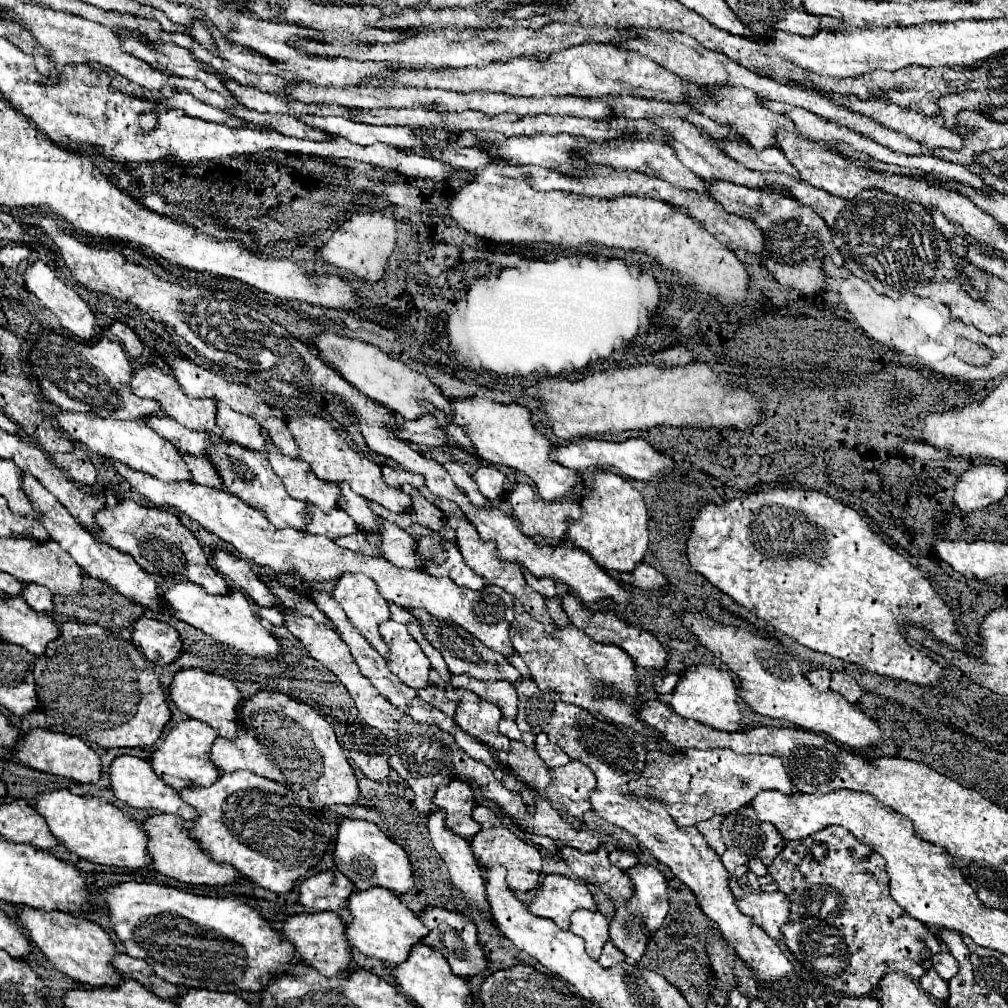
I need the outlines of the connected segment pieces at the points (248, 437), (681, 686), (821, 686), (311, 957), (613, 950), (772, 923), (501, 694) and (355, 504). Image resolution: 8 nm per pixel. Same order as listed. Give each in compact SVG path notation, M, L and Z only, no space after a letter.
M216 402L216 404L218 404L218 426L222 428L222 438L226 442L238 444L248 450L266 452L266 440L262 434L262 426L256 420L234 412L222 402Z
M698 666L698 668L690 668L684 672L682 680L674 688L670 706L682 718L702 722L716 730L724 730L724 732L736 730L738 732L738 730L742 730L742 712L734 698L738 698L738 688L728 672L712 668L712 666Z
M812 670L806 674L806 678L810 680L810 684L814 688L818 688L820 692L826 692L830 686L830 672L828 670Z
M306 912L306 914L292 914L282 922L282 928L278 934L292 942L296 954L300 956L302 962L318 970L322 976L334 978L340 972L350 970L350 946L344 938L344 928L342 920L338 918L336 912Z
M606 942L604 944L604 952L602 952L602 956L600 956L600 966L604 966L604 968L612 968L612 966L616 966L616 964L620 964L620 962L624 962L626 960L626 956L612 944L612 942Z
M744 890L746 896L738 900L738 908L742 914L750 916L756 926L760 926L774 942L782 944L782 924L790 920L790 900L780 894L766 894L766 892L750 892Z
M456 674L452 676L452 686L454 688L464 688L470 690L474 694L478 694L482 700L486 702L494 702L504 718L514 720L518 716L518 698L516 698L516 690L510 682L506 680L498 680L498 682L482 682L476 678L470 678L468 674Z
M346 482L340 484L342 496L340 496L340 508L366 532L382 532L380 526L380 516L376 516L370 510L370 504L366 502L366 498L362 498L360 494L356 494Z

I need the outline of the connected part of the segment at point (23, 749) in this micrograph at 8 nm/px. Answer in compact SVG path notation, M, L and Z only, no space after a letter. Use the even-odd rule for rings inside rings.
M34 728L18 738L16 746L12 748L12 756L24 766L30 766L34 770L42 770L48 774L60 774L74 782L98 782L98 776L100 776L98 754L90 746L86 746L82 738L68 736L62 732Z

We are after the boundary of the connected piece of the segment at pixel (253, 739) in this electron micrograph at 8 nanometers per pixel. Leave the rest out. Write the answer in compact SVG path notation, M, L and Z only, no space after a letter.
M262 690L262 692L256 692L254 696L246 698L240 706L240 712L238 712L238 738L214 740L214 746L210 746L208 758L222 772L248 770L258 776L270 778L278 784L290 786L290 790L294 790L294 792L308 790L310 802L314 802L314 806L326 808L332 804L352 804L358 798L358 784L356 784L354 770L348 764L348 760L336 740L332 726L312 706L302 704L286 694L280 694L280 692Z

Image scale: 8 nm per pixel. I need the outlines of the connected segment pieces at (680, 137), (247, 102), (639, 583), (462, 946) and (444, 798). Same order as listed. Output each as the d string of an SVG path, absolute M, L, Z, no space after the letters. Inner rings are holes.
M658 118L654 120L662 130L668 130L670 132L670 140L668 144L676 150L676 156L682 160L684 166L688 166L692 172L705 180L725 180L726 182L732 182L732 184L740 184L740 186L748 186L748 188L754 188L754 190L764 190L764 186L768 184L766 180L770 178L768 174L756 174L754 170L746 168L744 164L732 160L724 150L718 148L718 144L702 134L702 130L696 130L690 122L684 122L684 120L676 120L676 118Z
M226 76L226 86L228 90L238 98L238 102L250 110L258 110L258 112L274 112L274 114L286 114L288 110L302 112L304 104L297 100L293 100L290 104L286 104L282 98L272 96L272 94L264 94L256 88L248 88L248 86L240 86L234 80L230 80Z
M638 564L632 574L622 574L622 582L642 590L658 590L668 584L668 578L648 564Z
M430 906L430 908L422 910L418 914L418 918L430 930L426 934L426 938L422 938L422 942L434 950L440 950L442 956L450 962L450 968L456 976L468 978L486 968L486 958L484 958L478 938L476 938L476 926L470 922L468 916L464 916L460 912L450 912L450 910L438 908L438 906Z
M452 780L448 786L440 786L432 798L434 806L444 810L446 826L454 830L454 834L462 838L472 838L478 834L480 824L472 820L474 794L468 782Z

